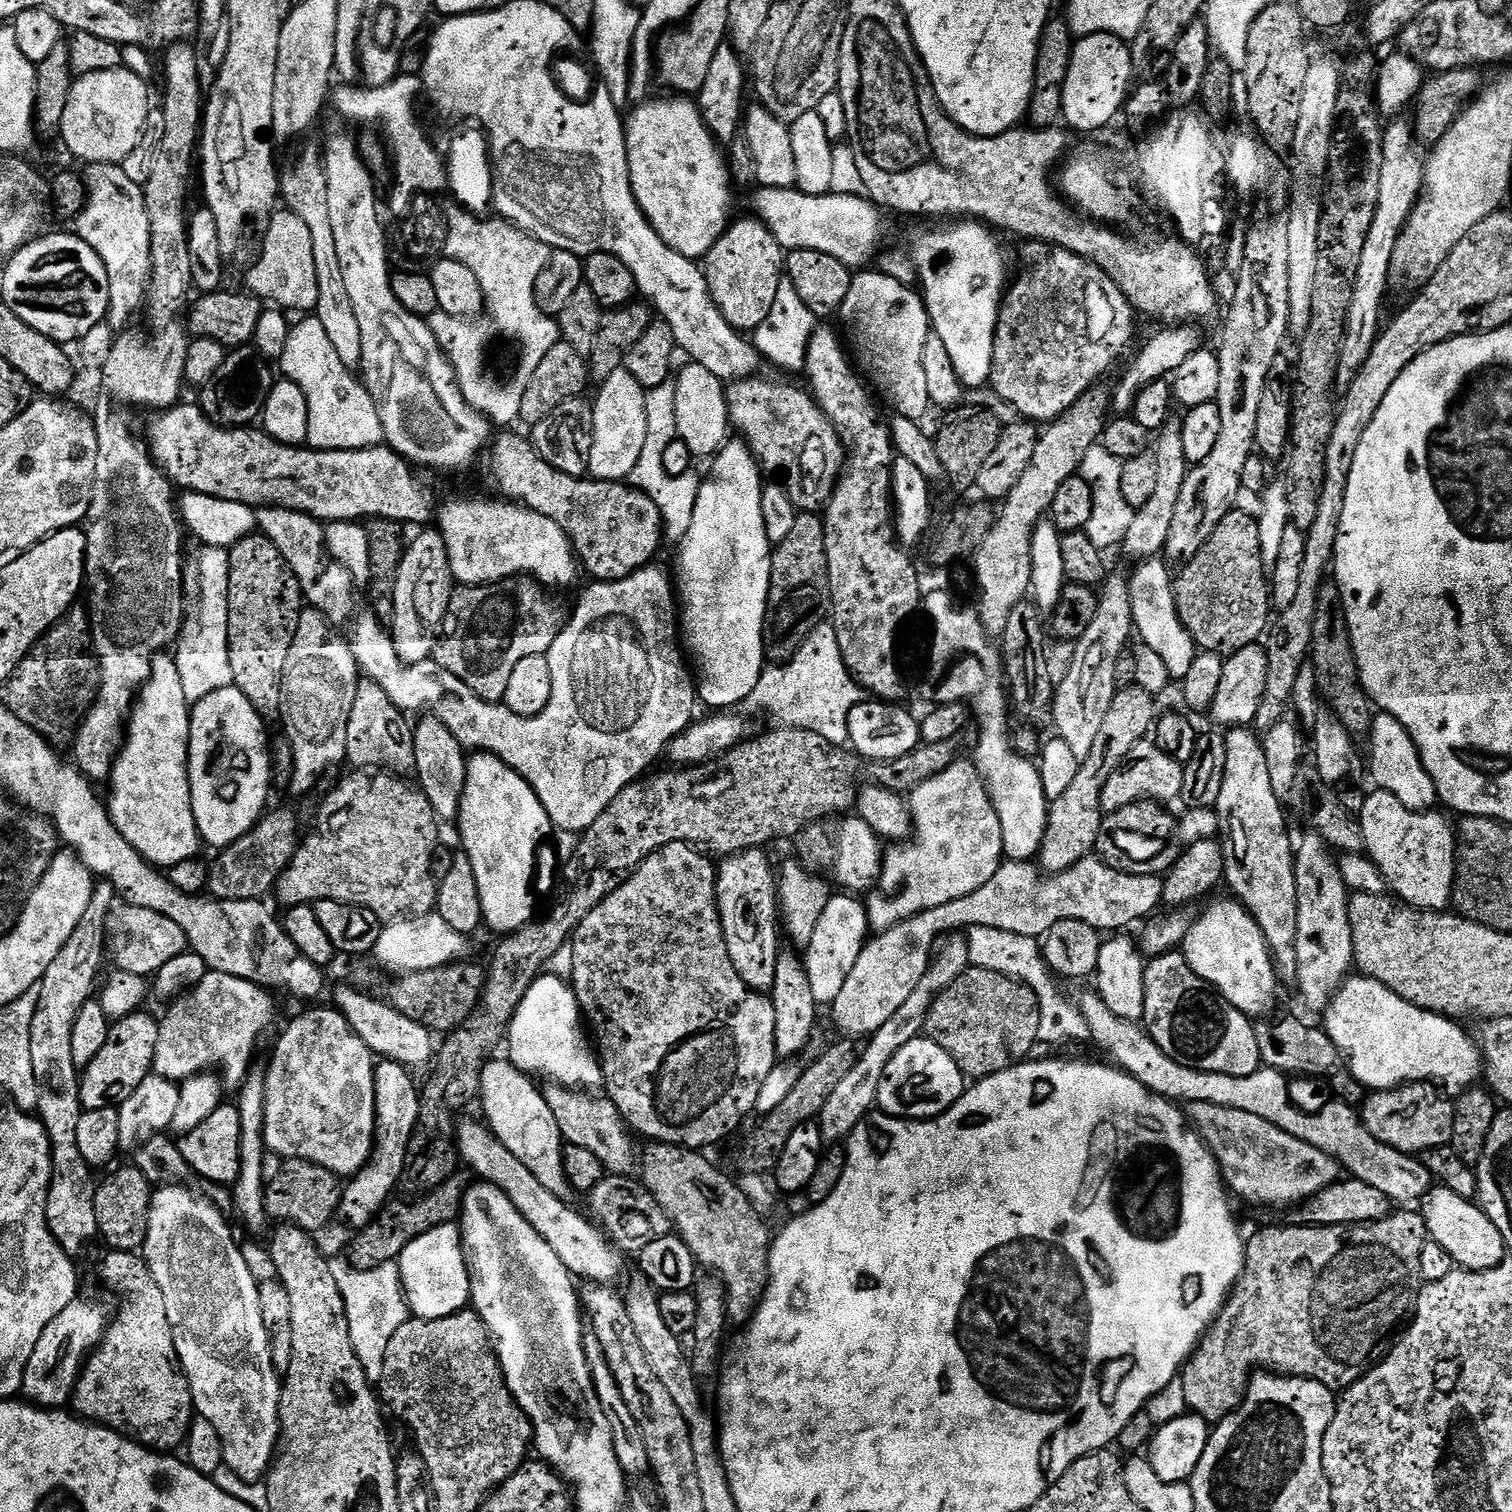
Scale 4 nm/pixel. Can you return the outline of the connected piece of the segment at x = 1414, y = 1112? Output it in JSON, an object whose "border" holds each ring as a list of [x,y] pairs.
{"border":[[[1428,1082],[1376,1090],[1362,1105],[1362,1123],[1365,1130],[1378,1142],[1398,1152],[1423,1154],[1431,1148],[1443,1148],[1451,1141],[1454,1130],[1454,1103]]]}

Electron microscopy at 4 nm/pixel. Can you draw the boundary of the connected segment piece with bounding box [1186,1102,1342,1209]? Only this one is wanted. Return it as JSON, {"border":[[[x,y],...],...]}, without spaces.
{"border":[[[1208,1102],[1187,1105],[1186,1116],[1191,1127],[1200,1133],[1208,1151],[1216,1160],[1221,1177],[1233,1193],[1237,1192],[1248,1204],[1261,1204],[1264,1208],[1288,1208],[1303,1205],[1317,1196],[1322,1190],[1331,1187],[1341,1179],[1342,1169],[1334,1156],[1328,1156],[1322,1150],[1286,1134],[1278,1126],[1266,1122],[1266,1118],[1257,1118],[1255,1114],[1246,1114],[1246,1110],[1230,1110],[1224,1106],[1214,1106]]]}

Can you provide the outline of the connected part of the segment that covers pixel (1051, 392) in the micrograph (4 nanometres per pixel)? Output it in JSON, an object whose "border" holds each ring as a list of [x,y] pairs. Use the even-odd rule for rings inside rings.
{"border":[[[1032,242],[1027,245],[1024,256],[1029,260],[1028,269],[1020,277],[1011,281],[1010,287],[1004,293],[1004,300],[1000,304],[1000,313],[996,323],[994,334],[994,350],[992,351],[992,375],[990,388],[993,388],[1010,407],[1016,412],[1021,412],[1023,419],[1028,422],[1051,422],[1070,410],[1080,398],[1092,388],[1101,383],[1100,380],[1120,360],[1120,355],[1132,344],[1132,316],[1134,309],[1128,303],[1128,299],[1118,290],[1118,286],[1096,264],[1091,264],[1086,258],[1082,258],[1073,252],[1067,252],[1065,248],[1055,246],[1045,247],[1043,243]]]}

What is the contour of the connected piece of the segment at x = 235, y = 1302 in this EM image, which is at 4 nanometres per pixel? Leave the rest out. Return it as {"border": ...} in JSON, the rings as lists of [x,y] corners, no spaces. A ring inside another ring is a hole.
{"border":[[[184,1186],[157,1187],[152,1193],[152,1205],[150,1206],[150,1222],[146,1242],[142,1249],[142,1259],[147,1264],[154,1282],[158,1282],[158,1290],[162,1290],[162,1302],[166,1302],[166,1318],[170,1322],[170,1330],[174,1338],[176,1356],[180,1365],[184,1367],[184,1376],[192,1391],[192,1406],[202,1419],[210,1422],[214,1430],[218,1432],[224,1451],[223,1463],[229,1470],[247,1482],[255,1482],[263,1477],[272,1467],[272,1461],[276,1455],[280,1438],[280,1390],[282,1387],[281,1373],[276,1371],[272,1361],[272,1351],[268,1341],[266,1326],[262,1326],[262,1309],[258,1306],[258,1290],[260,1285],[254,1282],[254,1274],[246,1266],[246,1258],[242,1258],[240,1244],[232,1237],[232,1228],[227,1224],[225,1215],[215,1208],[213,1204],[201,1198]]]}

